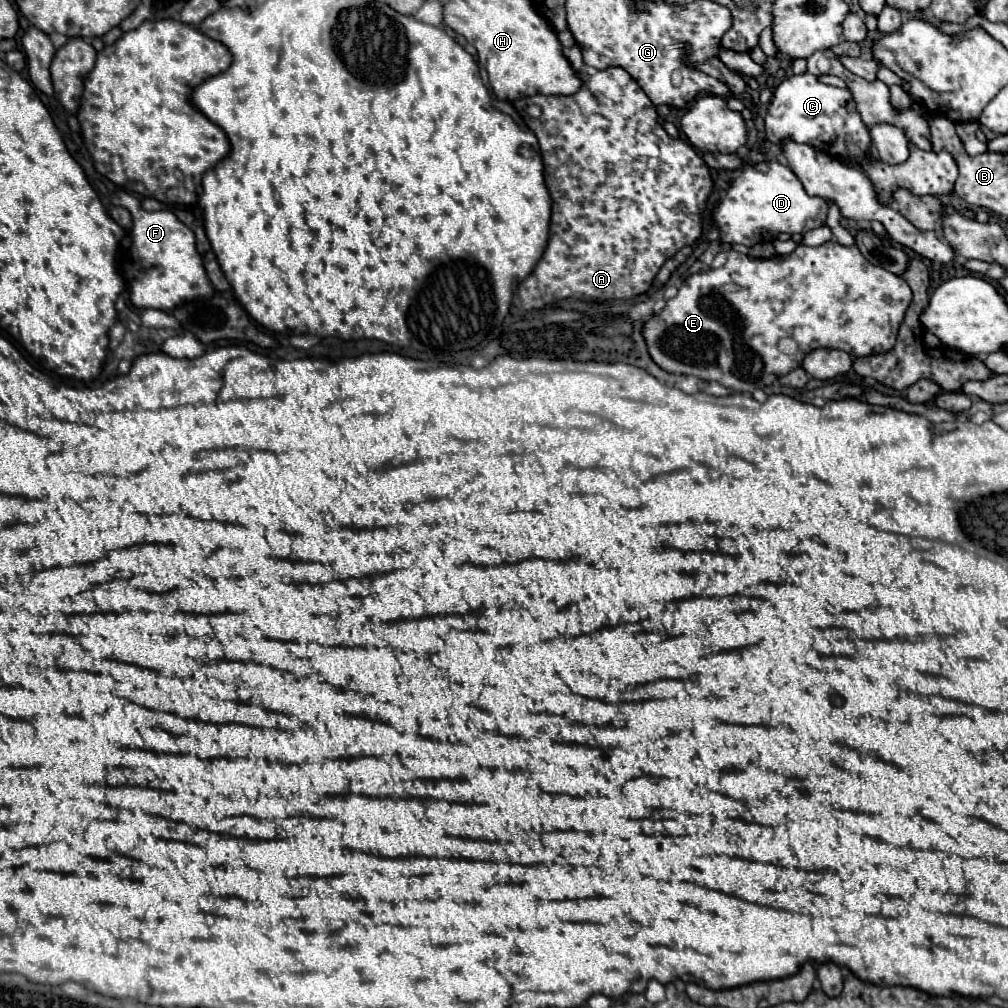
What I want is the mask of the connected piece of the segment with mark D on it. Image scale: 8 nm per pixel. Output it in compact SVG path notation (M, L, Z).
M779 160L759 162L745 168L727 190L725 198L713 210L721 228L721 242L755 246L759 242L773 242L781 232L805 234L825 224L827 202L819 196L809 196L791 168Z

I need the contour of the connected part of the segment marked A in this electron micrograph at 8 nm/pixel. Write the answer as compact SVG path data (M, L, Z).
M613 66L613 68L601 70L593 76L579 72L579 76L583 80L583 86L573 96L543 96L543 94L537 94L533 98L523 98L523 100L513 102L515 110L519 112L519 116L527 124L527 128L533 130L533 134L539 140L539 150L541 150L541 156L543 156L545 184L547 184L547 190L549 190L549 196L551 196L551 202L553 202L551 224L549 224L549 240L547 240L547 246L543 250L543 256L535 264L533 272L519 284L515 298L513 298L513 304L523 308L523 310L545 310L547 306L551 306L551 304L555 304L557 300L563 300L563 298L605 302L605 300L625 300L625 298L639 296L639 294L649 290L649 286L653 284L653 278L657 276L657 272L659 272L659 268L663 266L665 260L673 258L673 254L677 254L677 250L681 250L683 246L695 244L703 236L703 216L707 212L707 202L709 202L709 196L713 192L713 180L711 180L709 168L705 166L703 158L699 158L699 154L695 152L695 148L687 140L671 138L663 130L663 126L657 122L655 106L645 96L645 92L639 88L639 84L623 68Z

